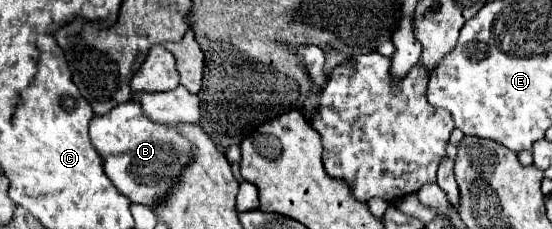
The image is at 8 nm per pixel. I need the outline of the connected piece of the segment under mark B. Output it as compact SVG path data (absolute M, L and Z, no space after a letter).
M127 101L103 117L93 117L89 127L91 143L105 157L105 173L117 189L139 205L157 205L177 183L179 173L191 163L193 143L171 125L153 123L139 103Z

